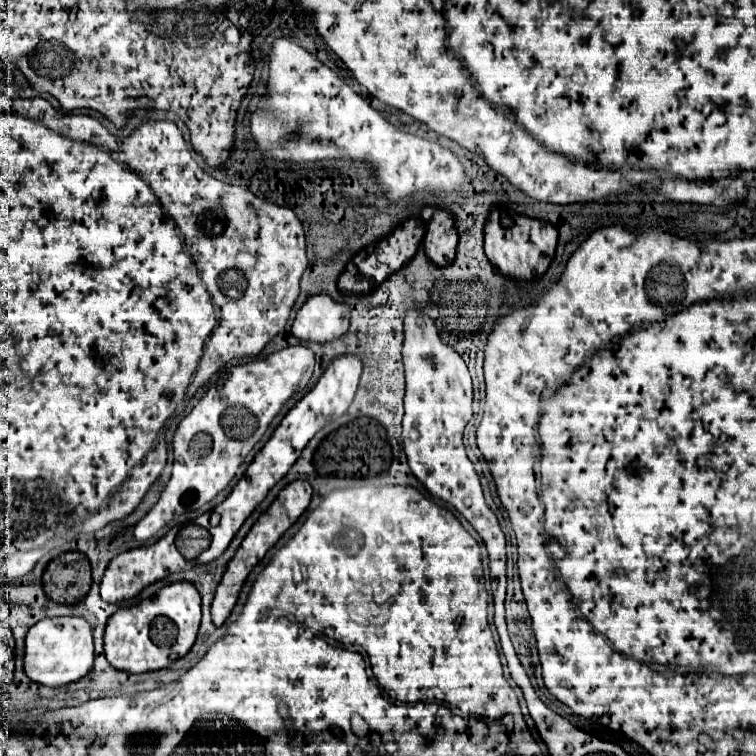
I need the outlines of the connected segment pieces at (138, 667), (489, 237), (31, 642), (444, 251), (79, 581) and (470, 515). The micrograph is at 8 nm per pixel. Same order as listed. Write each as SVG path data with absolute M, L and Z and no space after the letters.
M191 582L169 584L169 586L161 588L155 598L143 600L141 604L137 604L133 608L117 610L109 618L107 628L105 628L105 636L103 636L105 656L107 656L111 666L115 666L117 670L129 672L129 674L143 674L143 672L167 668L175 660L183 658L193 648L195 638L197 638L197 630L199 630L199 622L201 622L201 596L199 596L197 588Z
M497 208L491 212L487 226L485 226L487 260L491 262L491 266L495 266L495 270L499 270L499 274L507 274L513 280L531 280L535 276L543 276L553 260L553 254L555 254L557 228L547 222L541 222L541 220L517 216L513 212L509 212L509 216L513 222L505 226L503 210Z
M61 616L61 618L45 618L29 628L25 638L25 674L43 686L59 688L71 682L81 680L93 668L95 652L93 652L93 634L91 626L83 618Z
M443 210L433 212L425 232L423 248L427 258L431 258L431 262L439 268L445 268L455 260L457 230L455 230L453 216L449 212L443 212Z
M67 552L53 558L43 572L43 588L53 602L81 602L91 588L91 566L87 556L81 552Z
M417 312L405 316L405 342L403 342L403 364L405 364L405 416L403 416L403 450L407 464L415 478L429 490L431 496L455 506L461 516L477 530L483 538L488 552L490 577L493 580L494 624L495 618L503 614L503 598L506 576L506 540L501 532L497 516L485 502L479 476L465 454L463 428L471 418L473 386L469 370L463 358L441 342L435 322Z

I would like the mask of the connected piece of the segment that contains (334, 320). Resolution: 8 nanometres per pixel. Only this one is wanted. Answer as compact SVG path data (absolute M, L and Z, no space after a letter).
M327 294L311 296L295 316L291 334L301 342L333 342L347 334L349 308L333 302Z

